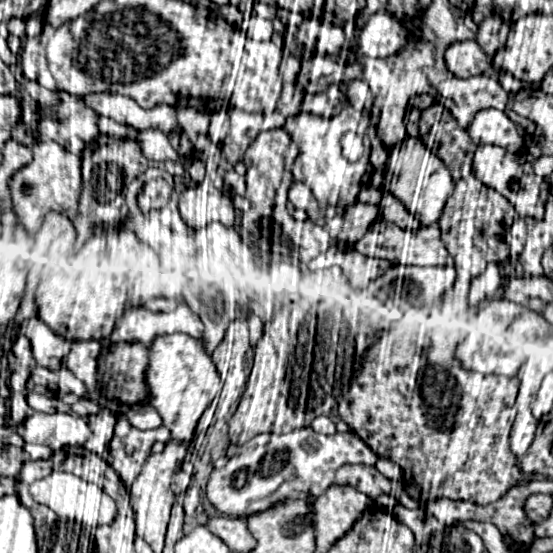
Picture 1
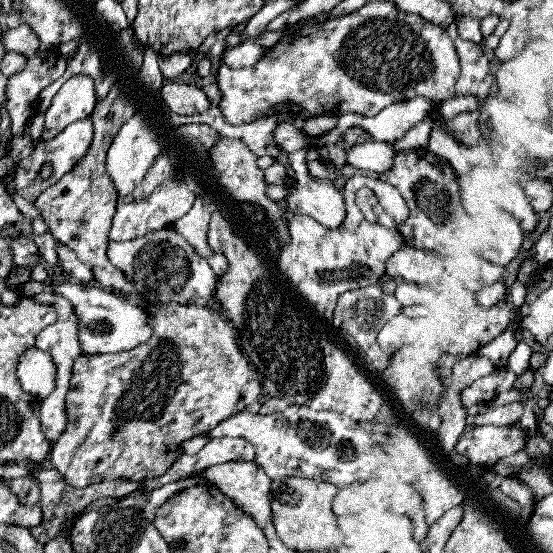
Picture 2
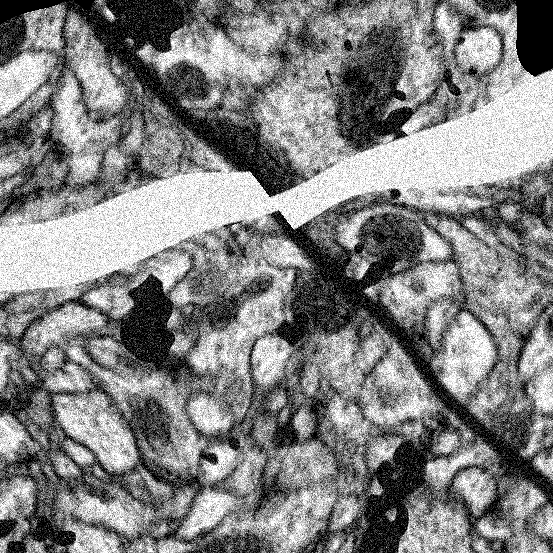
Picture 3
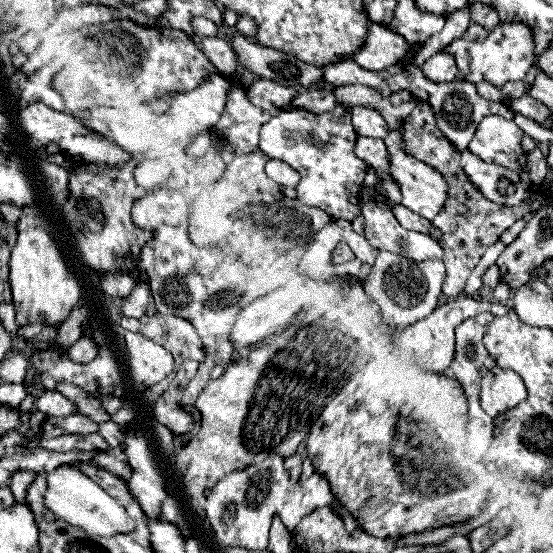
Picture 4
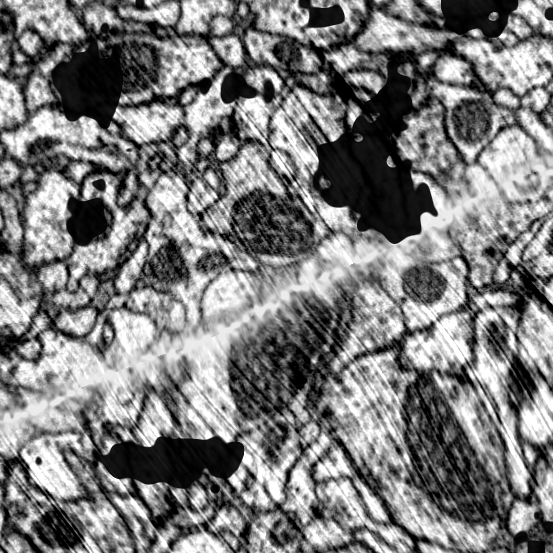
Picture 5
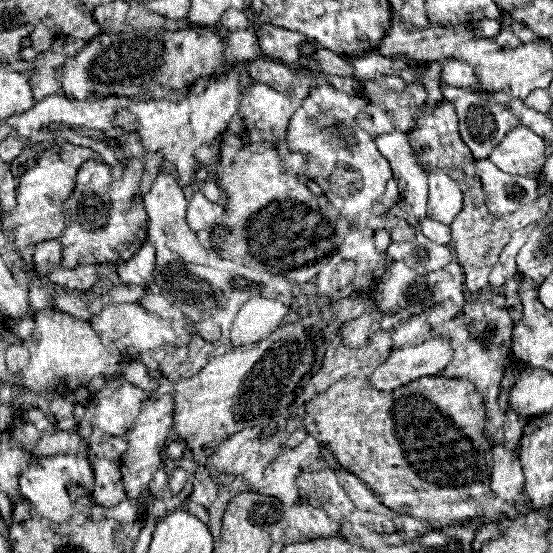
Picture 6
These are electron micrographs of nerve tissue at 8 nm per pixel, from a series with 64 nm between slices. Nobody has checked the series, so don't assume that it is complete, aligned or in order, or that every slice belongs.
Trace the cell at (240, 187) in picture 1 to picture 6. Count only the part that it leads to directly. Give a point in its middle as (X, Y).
(231, 145)

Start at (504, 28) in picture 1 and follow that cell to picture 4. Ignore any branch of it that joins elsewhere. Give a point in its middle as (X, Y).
(476, 32)

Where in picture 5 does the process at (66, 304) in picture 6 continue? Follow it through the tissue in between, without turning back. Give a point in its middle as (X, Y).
(82, 322)

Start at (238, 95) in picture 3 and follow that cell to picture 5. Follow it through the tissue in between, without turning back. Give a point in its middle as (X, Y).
(310, 432)

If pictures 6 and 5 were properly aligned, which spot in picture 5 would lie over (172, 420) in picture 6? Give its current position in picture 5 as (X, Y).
(171, 416)

